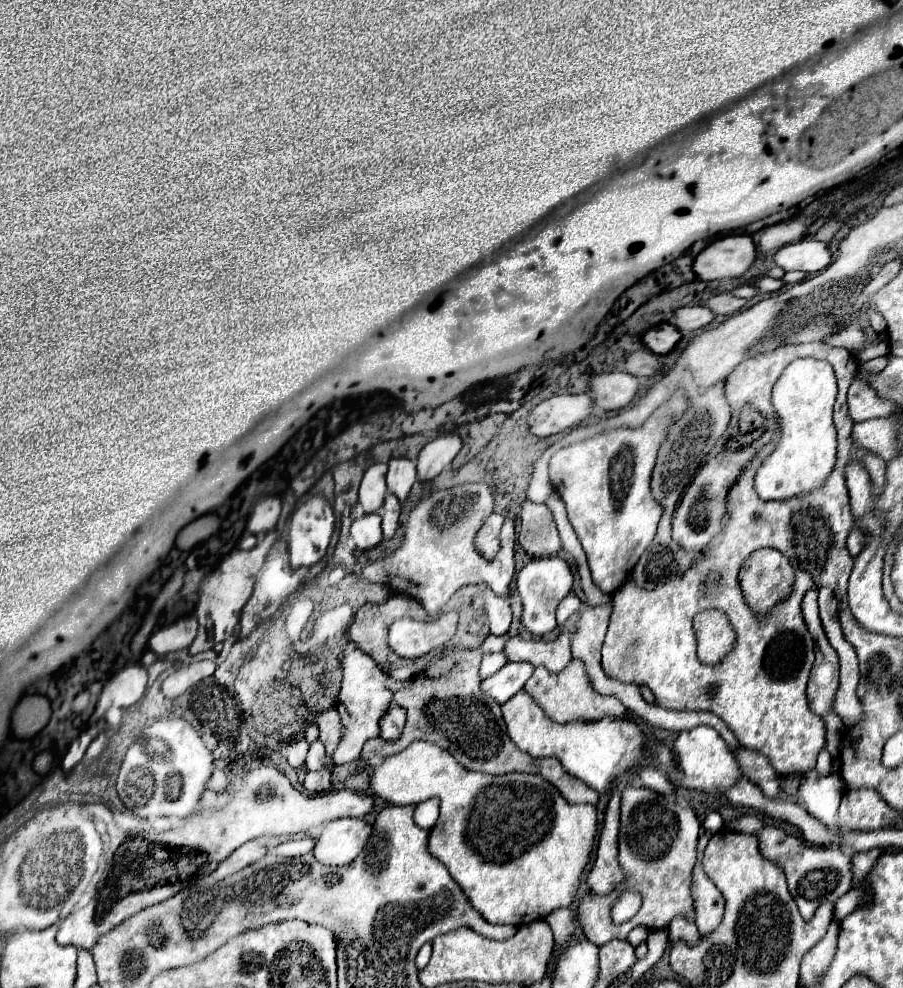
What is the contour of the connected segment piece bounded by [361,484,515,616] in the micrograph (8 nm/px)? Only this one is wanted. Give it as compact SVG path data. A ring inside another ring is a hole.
M463 484L433 492L411 510L397 550L369 562L361 574L369 582L387 584L391 590L415 598L423 604L429 616L437 616L437 612L461 586L475 584L479 580L487 582L495 594L507 596L511 584L499 584L499 574L503 570L505 574L513 572L515 524L509 518L505 520L501 530L501 552L493 562L487 562L475 552L473 538L489 514L493 514L493 494L487 484Z

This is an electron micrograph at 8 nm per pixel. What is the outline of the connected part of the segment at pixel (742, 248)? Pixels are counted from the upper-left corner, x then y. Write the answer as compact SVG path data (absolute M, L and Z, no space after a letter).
M725 236L709 244L693 264L693 272L701 280L721 280L741 276L755 260L755 244L751 236Z

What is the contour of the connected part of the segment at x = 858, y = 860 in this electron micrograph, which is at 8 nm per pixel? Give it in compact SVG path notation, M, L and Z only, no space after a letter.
M879 848L853 854L853 872L855 872L855 882L853 884L859 884L859 880L863 880L873 870L873 866L875 866L875 862L881 854L883 854L883 850L879 850Z

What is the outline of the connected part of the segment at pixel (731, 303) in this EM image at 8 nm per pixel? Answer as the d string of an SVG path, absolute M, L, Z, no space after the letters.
M717 294L713 296L711 300L707 300L703 306L709 308L713 314L719 314L719 316L729 316L733 312L739 312L743 306L747 304L747 300L741 300L741 298L735 298L731 294Z

